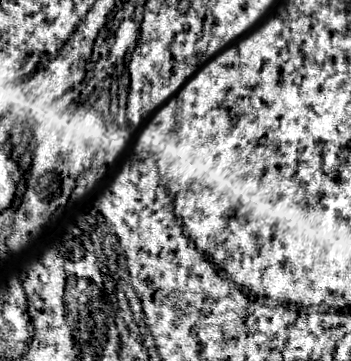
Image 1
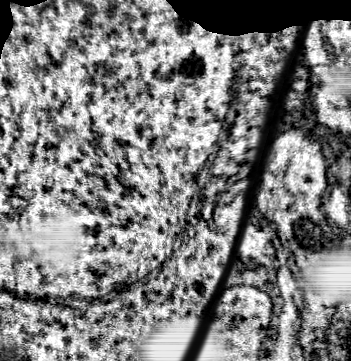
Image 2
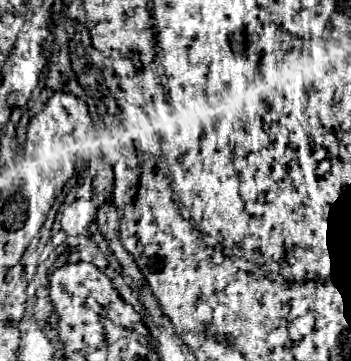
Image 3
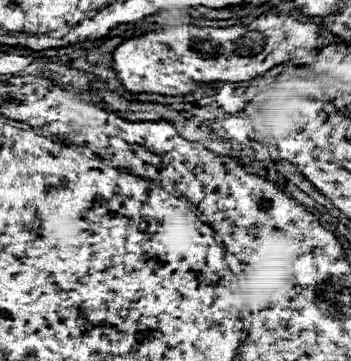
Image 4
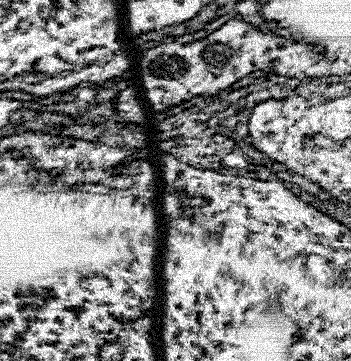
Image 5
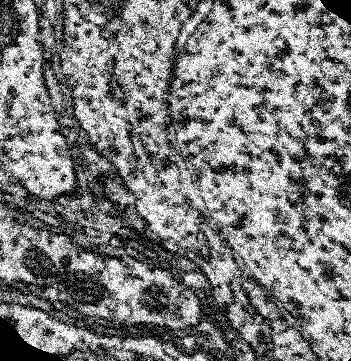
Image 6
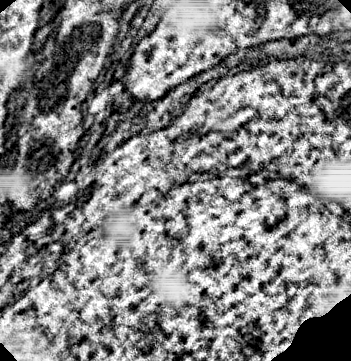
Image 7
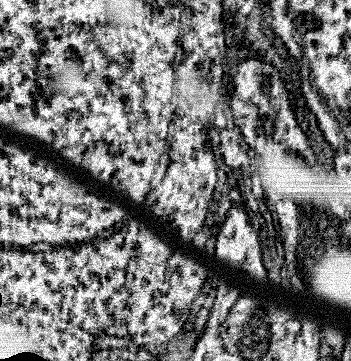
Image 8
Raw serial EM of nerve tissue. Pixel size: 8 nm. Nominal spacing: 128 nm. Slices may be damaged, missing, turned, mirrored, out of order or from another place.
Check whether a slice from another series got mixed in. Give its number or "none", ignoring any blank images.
none

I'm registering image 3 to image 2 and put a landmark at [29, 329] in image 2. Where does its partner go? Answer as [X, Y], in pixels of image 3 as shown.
[331, 311]

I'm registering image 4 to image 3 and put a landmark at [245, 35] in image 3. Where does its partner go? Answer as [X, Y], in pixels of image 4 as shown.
[28, 233]

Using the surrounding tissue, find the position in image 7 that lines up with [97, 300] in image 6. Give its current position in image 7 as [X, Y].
[43, 97]

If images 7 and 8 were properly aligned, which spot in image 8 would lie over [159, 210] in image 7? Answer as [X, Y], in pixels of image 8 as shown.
[145, 171]

